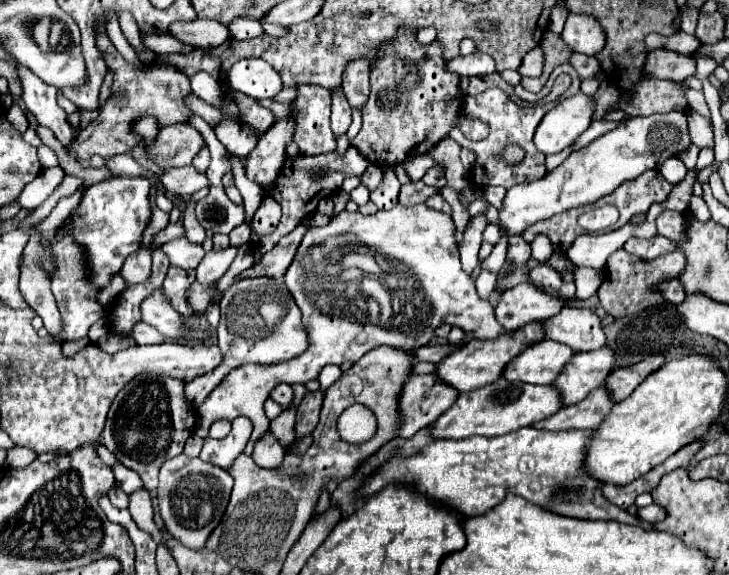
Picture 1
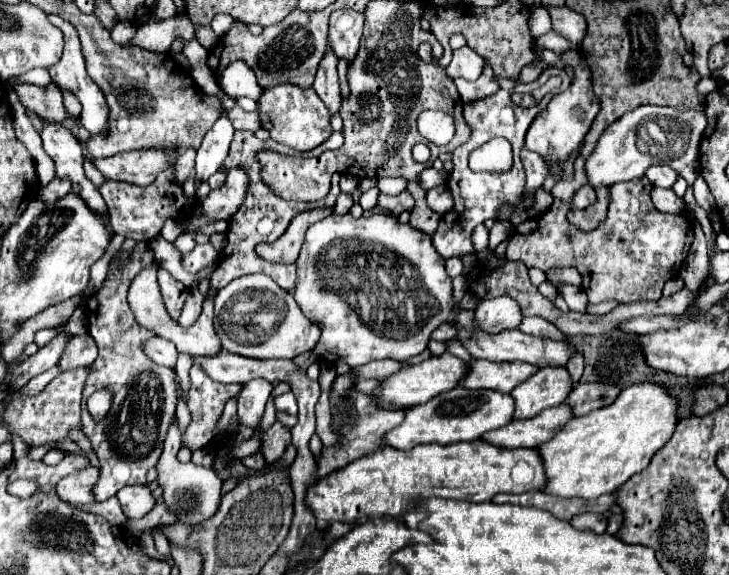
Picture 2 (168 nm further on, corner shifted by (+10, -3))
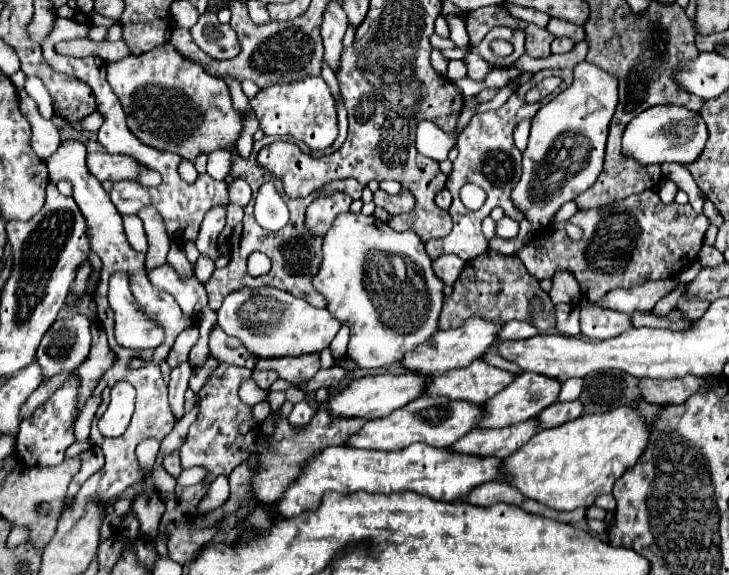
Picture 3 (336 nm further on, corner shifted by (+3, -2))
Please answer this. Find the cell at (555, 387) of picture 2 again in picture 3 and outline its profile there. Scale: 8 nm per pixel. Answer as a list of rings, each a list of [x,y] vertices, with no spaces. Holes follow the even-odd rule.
[[[523,372],[509,386],[497,392],[497,396],[489,398],[489,402],[483,404],[483,418],[481,424],[477,424],[477,428],[501,428],[501,426],[525,422],[533,418],[537,412],[541,412],[543,408],[547,408],[549,404],[553,404],[559,396],[559,390],[561,390],[561,382],[547,376],[537,376],[533,372]]]

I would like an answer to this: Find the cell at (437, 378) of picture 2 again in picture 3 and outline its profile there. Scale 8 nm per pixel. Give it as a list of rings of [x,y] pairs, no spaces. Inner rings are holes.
[[[413,372],[355,378],[339,392],[329,394],[329,398],[325,402],[325,410],[335,418],[367,418],[367,420],[371,420],[377,416],[387,416],[393,410],[419,398],[423,392],[421,388],[425,388],[425,382],[427,382],[427,378],[421,378],[421,374],[413,374]]]

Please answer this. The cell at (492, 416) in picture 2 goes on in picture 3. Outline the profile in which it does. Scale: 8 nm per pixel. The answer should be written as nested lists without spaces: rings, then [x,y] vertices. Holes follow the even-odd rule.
[[[419,396],[417,400],[405,404],[399,410],[393,410],[393,414],[383,418],[367,420],[349,440],[345,446],[351,448],[373,448],[373,450],[403,450],[405,446],[413,442],[423,442],[435,448],[449,448],[453,442],[457,442],[461,436],[471,432],[471,428],[481,420],[481,406],[467,404],[467,402],[455,402],[447,398],[429,398]]]

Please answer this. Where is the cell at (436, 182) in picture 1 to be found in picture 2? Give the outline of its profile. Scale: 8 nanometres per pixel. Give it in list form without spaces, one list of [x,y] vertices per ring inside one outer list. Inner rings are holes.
[[[434,187],[434,189],[430,189],[428,195],[426,195],[426,201],[428,201],[430,209],[434,209],[438,215],[448,213],[452,209],[452,205],[454,205],[452,193],[446,187]]]

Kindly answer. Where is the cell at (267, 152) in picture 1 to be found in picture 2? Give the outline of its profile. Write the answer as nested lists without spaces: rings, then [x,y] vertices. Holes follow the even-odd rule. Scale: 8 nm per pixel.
[[[230,169],[226,173],[226,183],[218,191],[210,191],[210,195],[200,203],[206,219],[194,217],[192,227],[202,227],[214,219],[224,219],[224,217],[230,219],[238,211],[238,207],[242,205],[242,201],[246,197],[246,185],[250,185],[246,171]]]

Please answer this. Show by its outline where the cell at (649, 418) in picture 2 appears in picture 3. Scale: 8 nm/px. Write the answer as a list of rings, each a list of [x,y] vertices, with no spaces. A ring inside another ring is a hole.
[[[615,408],[605,414],[581,416],[557,428],[541,430],[513,456],[501,462],[503,480],[515,486],[525,498],[553,510],[589,508],[597,496],[611,494],[617,478],[639,462],[649,442],[649,426],[631,408]]]

